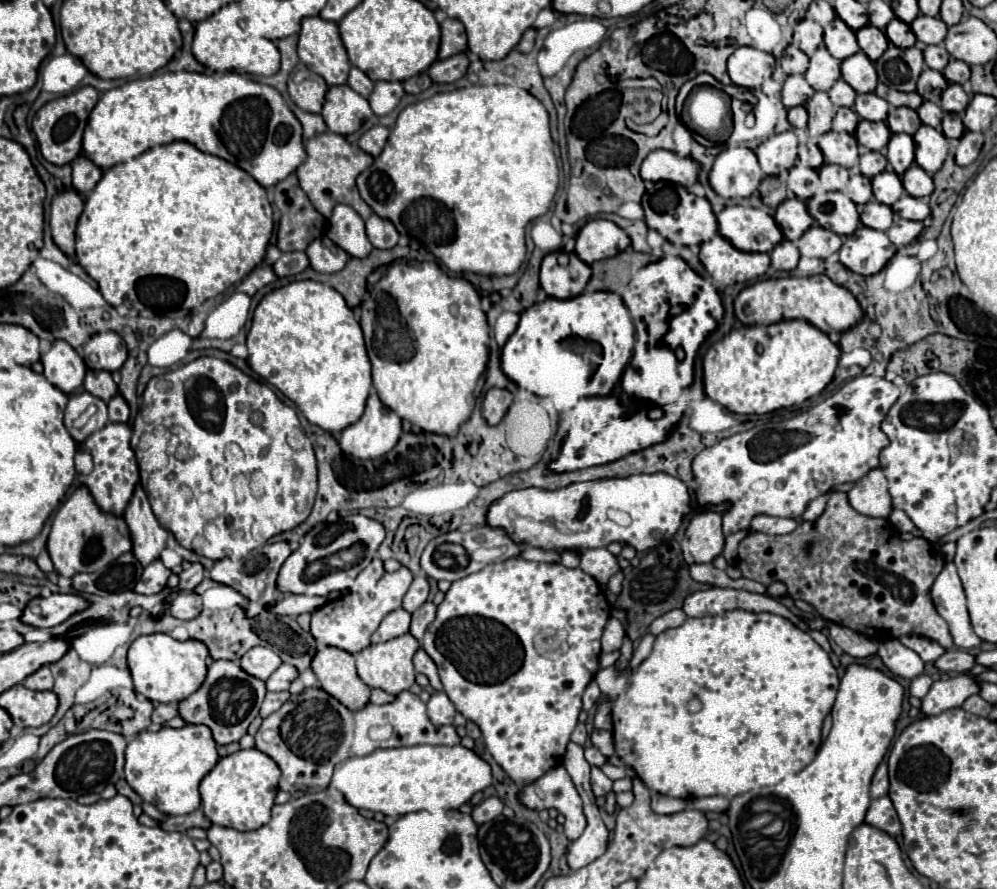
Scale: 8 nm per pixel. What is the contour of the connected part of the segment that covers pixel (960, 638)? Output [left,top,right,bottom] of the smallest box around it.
[930,563,980,649]

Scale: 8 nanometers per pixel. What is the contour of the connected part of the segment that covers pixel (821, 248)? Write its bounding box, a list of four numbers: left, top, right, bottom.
[798,225,842,259]

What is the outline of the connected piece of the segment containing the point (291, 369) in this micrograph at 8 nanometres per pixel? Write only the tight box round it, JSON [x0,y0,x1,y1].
[246,281,372,433]

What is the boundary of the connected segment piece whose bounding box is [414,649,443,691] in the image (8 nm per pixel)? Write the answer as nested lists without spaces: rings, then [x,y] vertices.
[[[418,649],[418,653],[414,655],[414,667],[416,667],[416,673],[422,673],[422,675],[426,675],[426,677],[430,679],[430,685],[432,685],[436,691],[443,690],[438,669],[436,669],[434,661],[428,657],[428,653],[426,653],[424,649]]]

